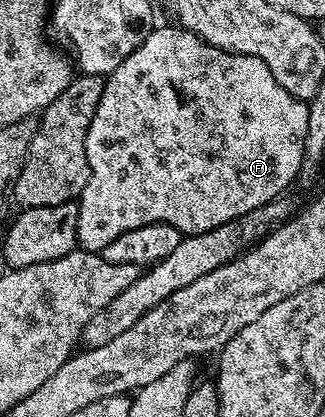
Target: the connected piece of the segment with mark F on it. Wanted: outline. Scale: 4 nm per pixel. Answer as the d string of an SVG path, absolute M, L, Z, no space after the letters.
M170 24L170 26L158 25L149 33L147 40L143 40L143 44L139 44L139 48L135 48L135 52L131 52L131 56L127 56L127 60L123 60L123 64L119 64L119 68L115 68L115 72L111 72L105 78L105 87L103 88L103 96L99 100L99 108L95 108L95 116L91 120L91 128L87 128L87 164L89 165L89 179L87 180L87 188L83 188L81 197L77 202L77 207L79 208L79 228L77 229L78 247L82 250L100 252L103 248L107 248L107 244L111 244L111 240L116 240L117 237L123 236L123 232L131 232L131 228L143 228L143 224L159 224L160 222L179 228L179 232L183 236L211 232L215 228L219 228L223 224L227 224L231 220L235 220L239 216L243 216L263 204L274 202L276 198L280 198L286 193L285 189L287 189L293 181L298 181L301 173L301 165L303 164L303 156L305 155L305 141L307 140L308 111L308 101L301 101L293 96L287 89L283 88L283 84L279 84L279 80L275 80L275 76L271 76L271 68L267 68L267 64L263 64L263 60L259 60L255 56L236 54L235 52L229 52L218 46L207 44L199 36L195 36L189 30L184 30L182 26L176 24Z

